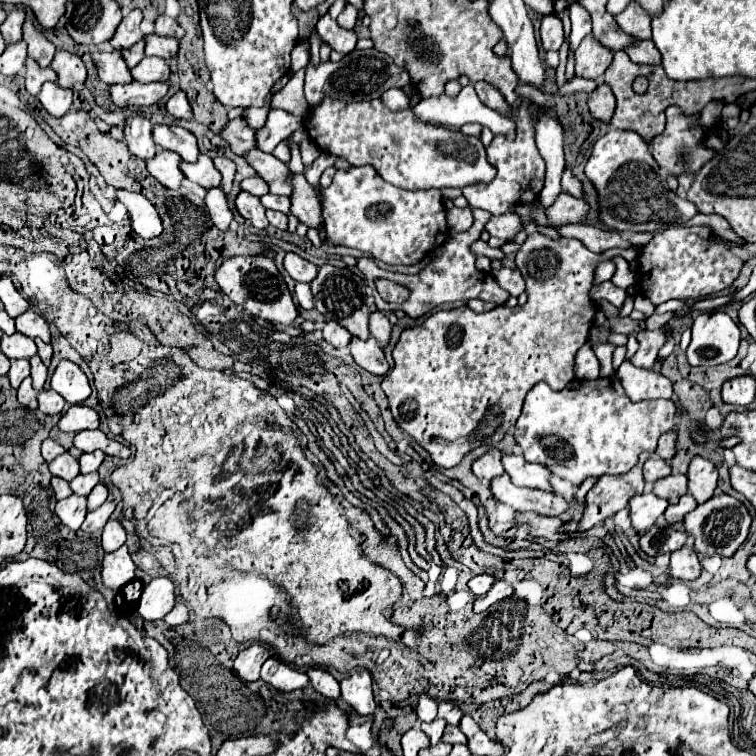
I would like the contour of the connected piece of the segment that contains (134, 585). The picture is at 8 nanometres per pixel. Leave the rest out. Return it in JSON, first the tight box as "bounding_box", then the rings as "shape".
{"bounding_box":[122,579,144,601],"shape":[[[134,579],[134,581],[129,582],[122,589],[122,595],[125,601],[137,601],[143,591],[144,585],[141,581]]]}

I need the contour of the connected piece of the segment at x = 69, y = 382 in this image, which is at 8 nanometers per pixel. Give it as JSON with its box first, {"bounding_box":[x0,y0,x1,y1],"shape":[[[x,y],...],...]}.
{"bounding_box":[51,361,91,405],"shape":[[[61,361],[51,377],[51,389],[57,391],[69,405],[79,405],[91,395],[85,373],[71,361]]]}

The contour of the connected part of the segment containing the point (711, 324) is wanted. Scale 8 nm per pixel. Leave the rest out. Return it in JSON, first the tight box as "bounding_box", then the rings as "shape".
{"bounding_box":[687,313,741,365],"shape":[[[701,313],[691,331],[693,339],[687,347],[689,365],[721,365],[737,355],[741,331],[727,313]]]}

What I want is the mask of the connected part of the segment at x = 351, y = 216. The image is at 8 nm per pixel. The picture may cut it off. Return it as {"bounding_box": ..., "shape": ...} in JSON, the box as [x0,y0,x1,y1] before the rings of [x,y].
{"bounding_box":[321,167,449,265],"shape":[[[351,167],[349,171],[337,171],[333,183],[321,189],[321,207],[329,239],[333,239],[337,245],[367,251],[387,265],[415,265],[423,259],[425,253],[433,251],[437,245],[443,245],[445,239],[449,237],[449,227],[445,219],[447,211],[439,189],[427,191],[399,189],[383,181],[383,177],[379,177],[379,173],[375,173],[375,169],[371,167]]]}

